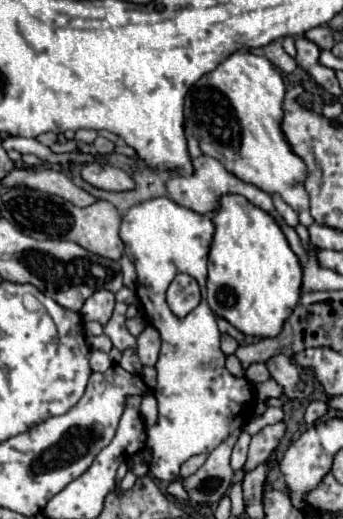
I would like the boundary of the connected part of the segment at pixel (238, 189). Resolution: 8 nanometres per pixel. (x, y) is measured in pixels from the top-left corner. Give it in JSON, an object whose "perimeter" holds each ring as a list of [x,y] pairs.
{"perimeter":[[[200,155],[198,159],[194,159],[194,173],[192,173],[192,175],[170,173],[170,177],[168,177],[168,181],[166,181],[166,187],[168,187],[170,197],[172,197],[178,205],[188,207],[188,209],[192,209],[192,211],[196,211],[196,213],[202,213],[202,215],[214,215],[214,213],[218,211],[220,199],[222,199],[224,195],[230,195],[230,193],[234,193],[234,195],[244,195],[244,197],[246,197],[252,205],[260,207],[262,211],[266,211],[268,215],[272,215],[272,217],[274,217],[274,221],[280,225],[282,233],[286,235],[290,249],[298,255],[300,263],[302,263],[302,265],[306,265],[306,261],[308,261],[308,253],[304,251],[304,247],[302,247],[302,241],[300,241],[298,233],[294,231],[294,227],[288,227],[288,225],[284,223],[284,219],[278,215],[278,211],[276,211],[276,209],[274,209],[274,205],[272,205],[270,195],[268,195],[268,193],[264,193],[262,189],[258,189],[256,185],[250,185],[250,183],[240,181],[236,175],[232,175],[230,171],[226,171],[226,169],[224,169],[224,165],[222,165],[218,159],[208,157],[208,155]]]}

